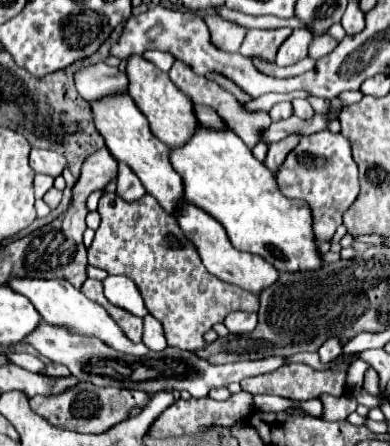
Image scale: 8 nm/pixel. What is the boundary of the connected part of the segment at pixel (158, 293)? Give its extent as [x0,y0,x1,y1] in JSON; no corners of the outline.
[88,193,258,351]

